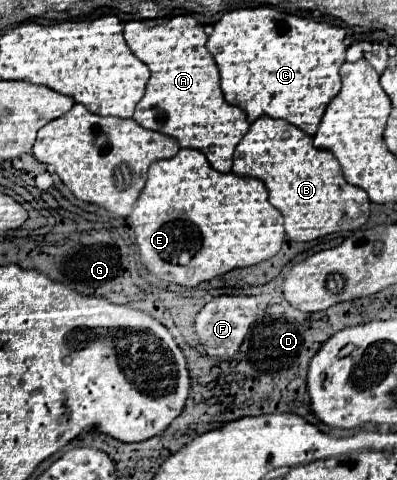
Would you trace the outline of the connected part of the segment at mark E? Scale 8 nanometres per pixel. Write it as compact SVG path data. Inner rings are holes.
M181 149L173 159L153 163L129 225L135 231L143 267L181 287L197 287L237 267L267 261L285 241L283 217L269 203L265 185L259 179L215 171L195 149Z

